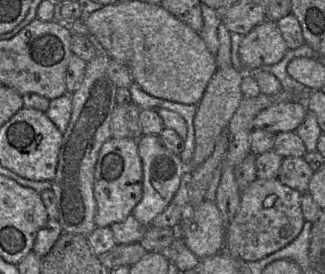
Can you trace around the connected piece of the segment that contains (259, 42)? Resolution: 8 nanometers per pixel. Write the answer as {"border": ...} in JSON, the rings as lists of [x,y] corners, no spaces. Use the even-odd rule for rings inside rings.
{"border":[[[264,20],[243,36],[239,57],[247,69],[278,63],[288,51],[276,22]]]}

